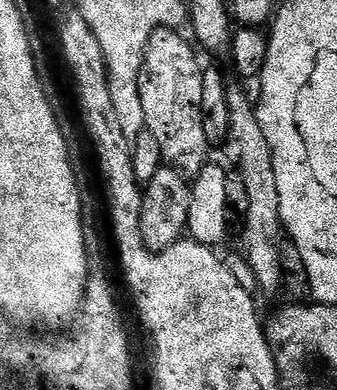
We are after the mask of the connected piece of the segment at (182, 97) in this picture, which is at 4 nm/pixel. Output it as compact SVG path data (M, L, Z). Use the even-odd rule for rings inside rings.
M158 28L150 38L140 71L140 97L145 129L158 138L161 157L182 173L197 174L210 160L210 145L202 126L204 68L196 57L197 49L178 33L176 28Z

